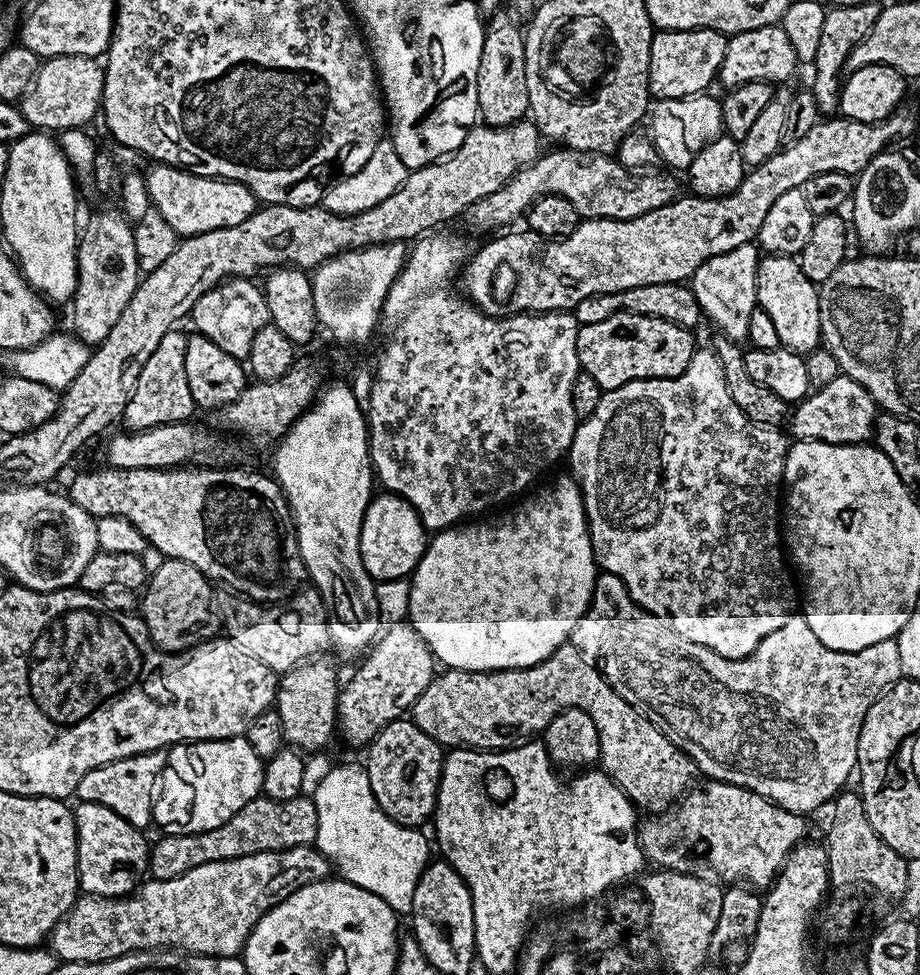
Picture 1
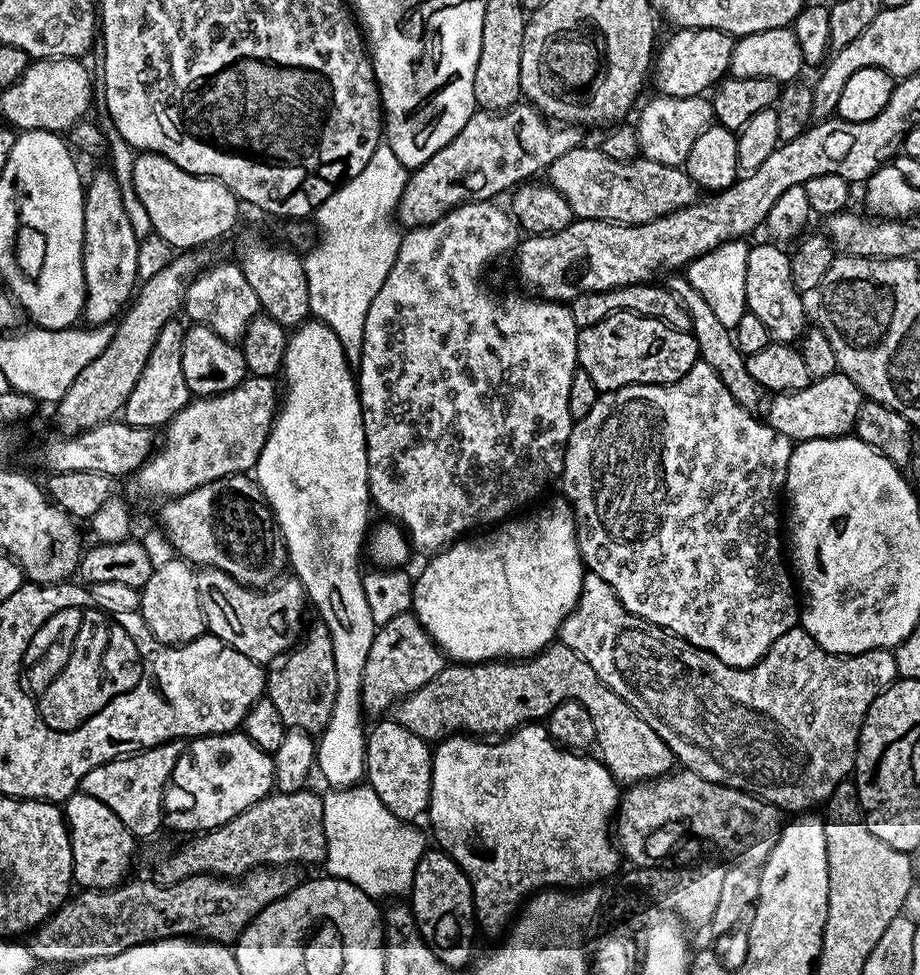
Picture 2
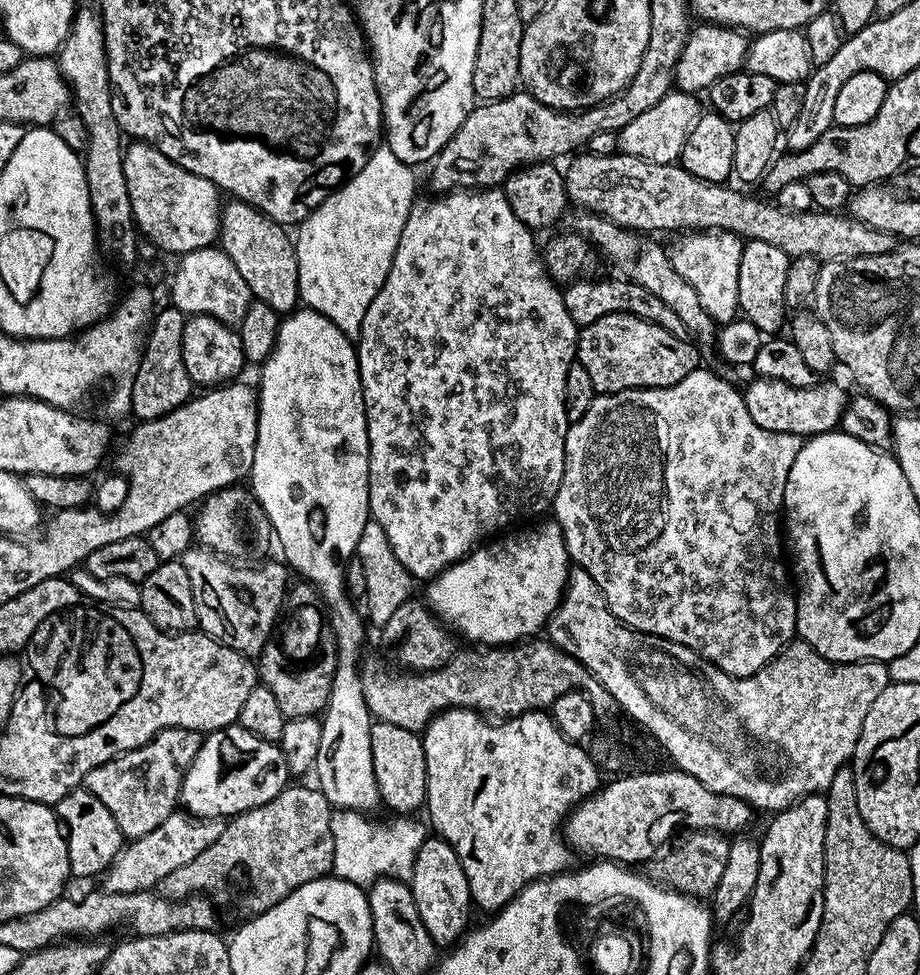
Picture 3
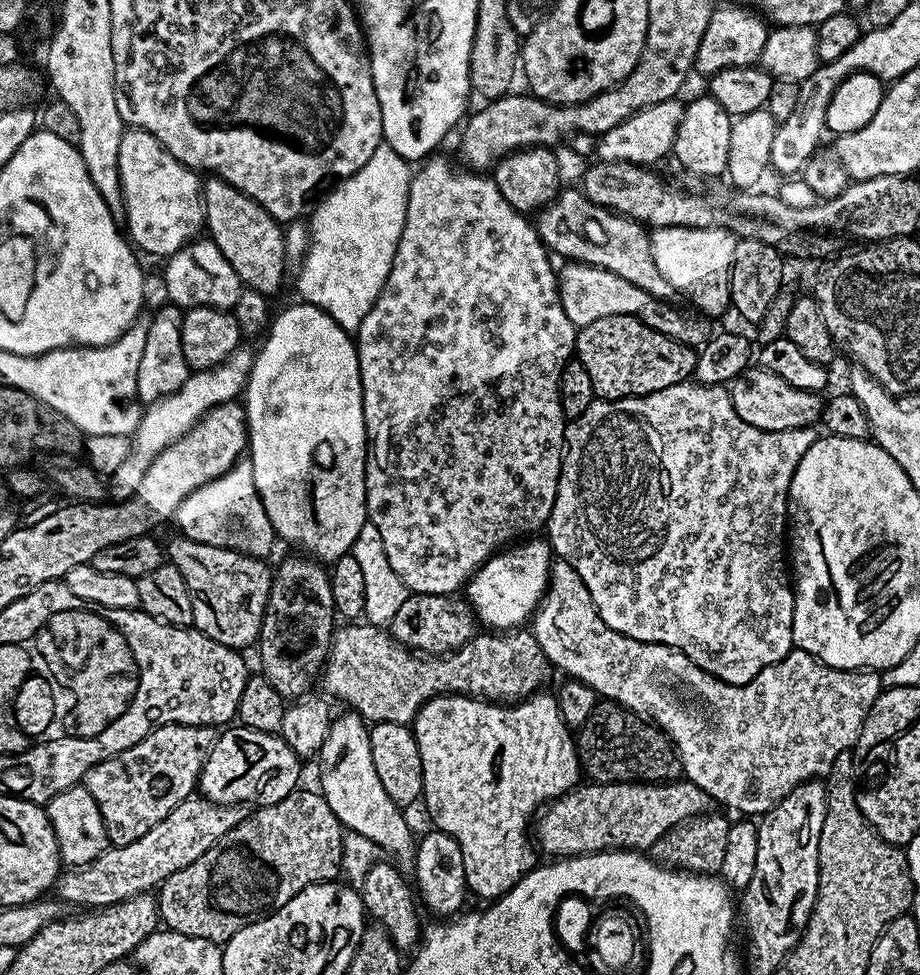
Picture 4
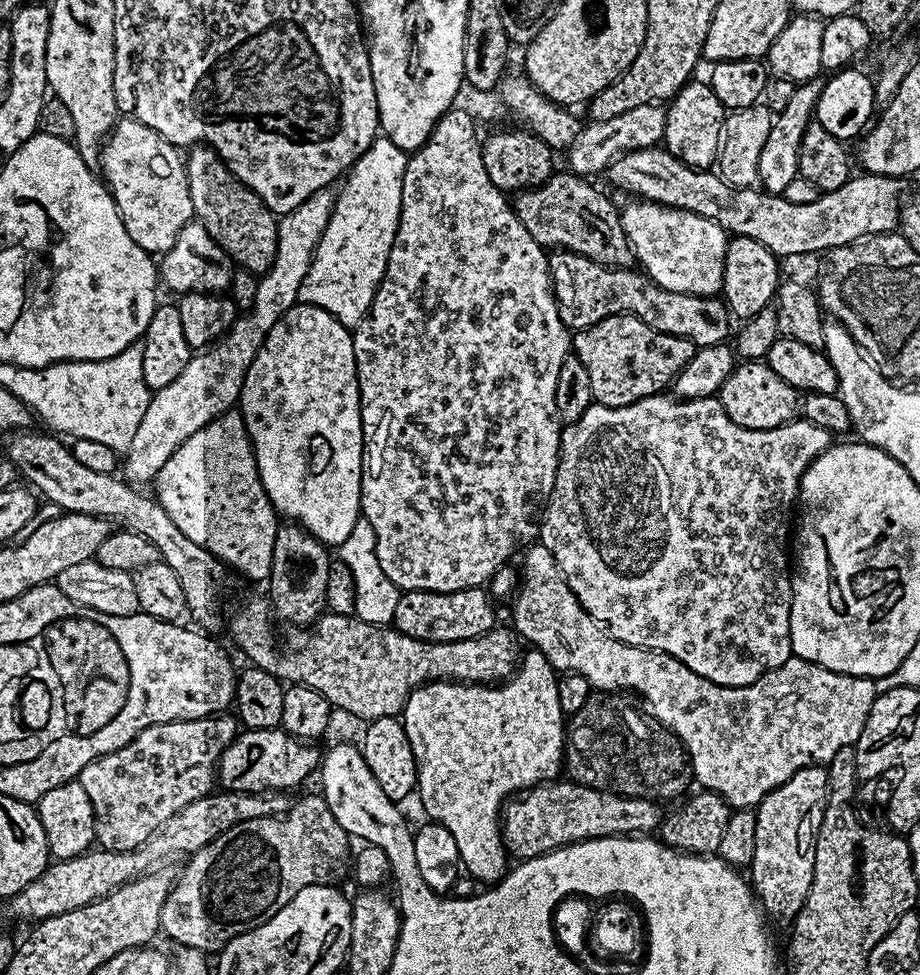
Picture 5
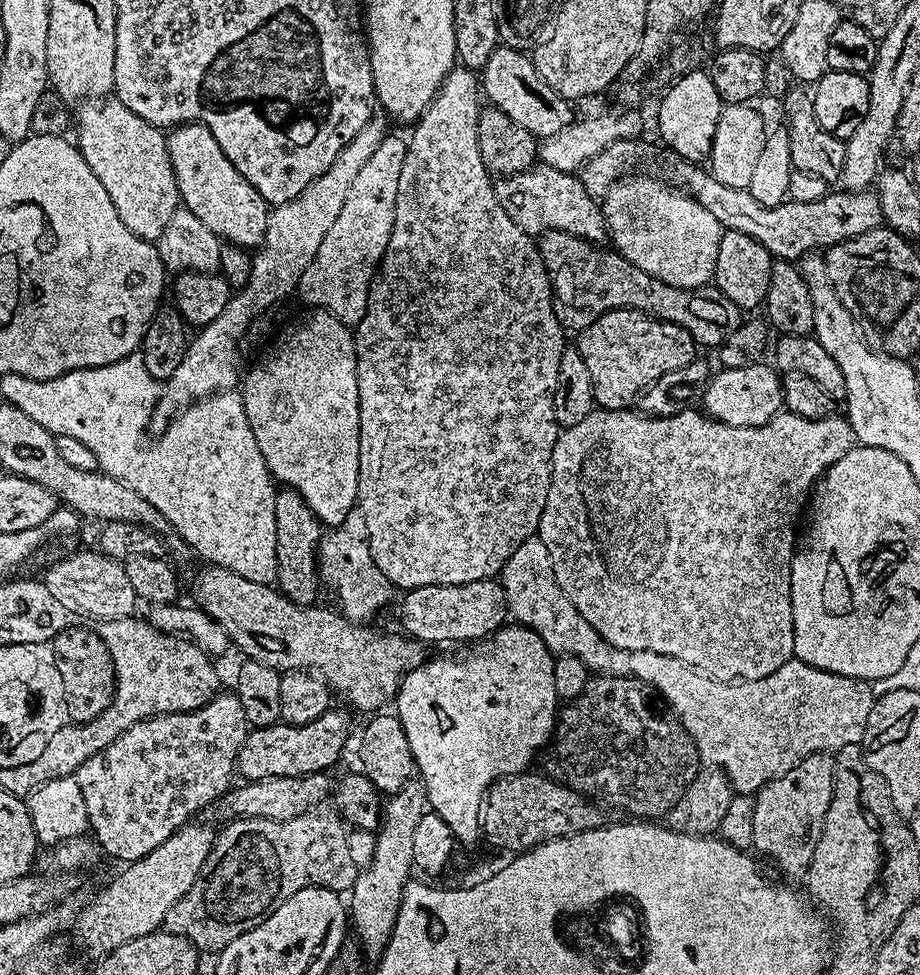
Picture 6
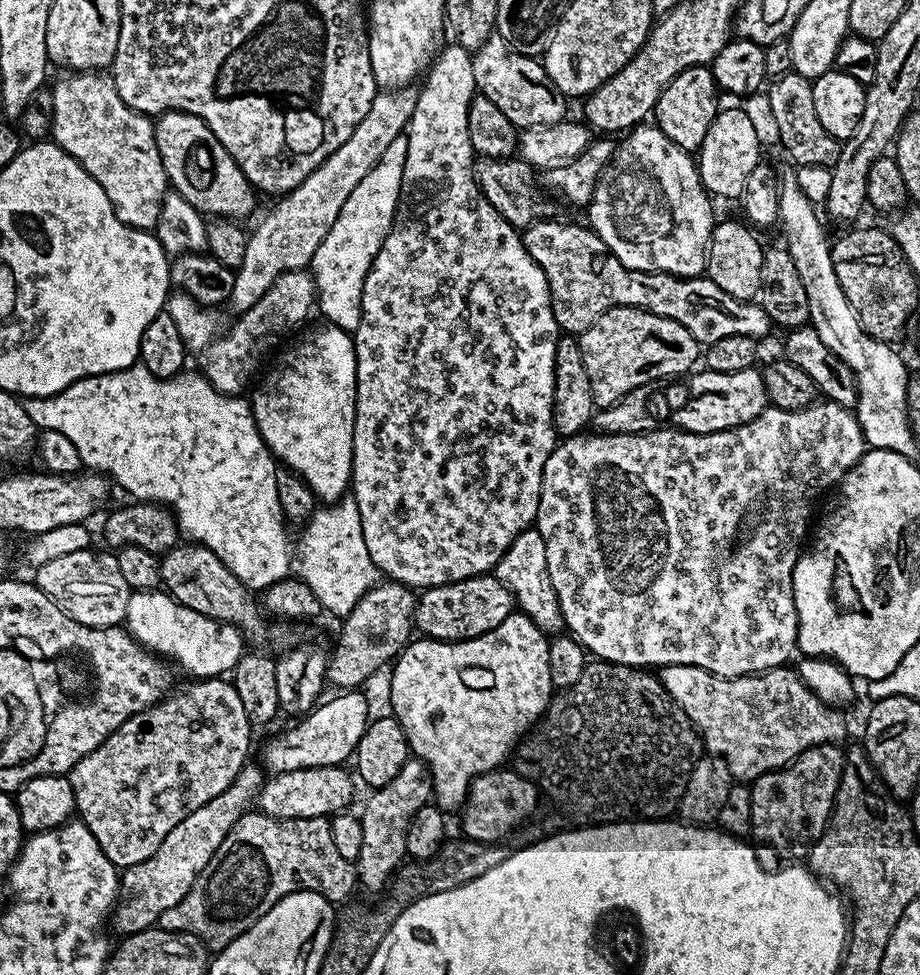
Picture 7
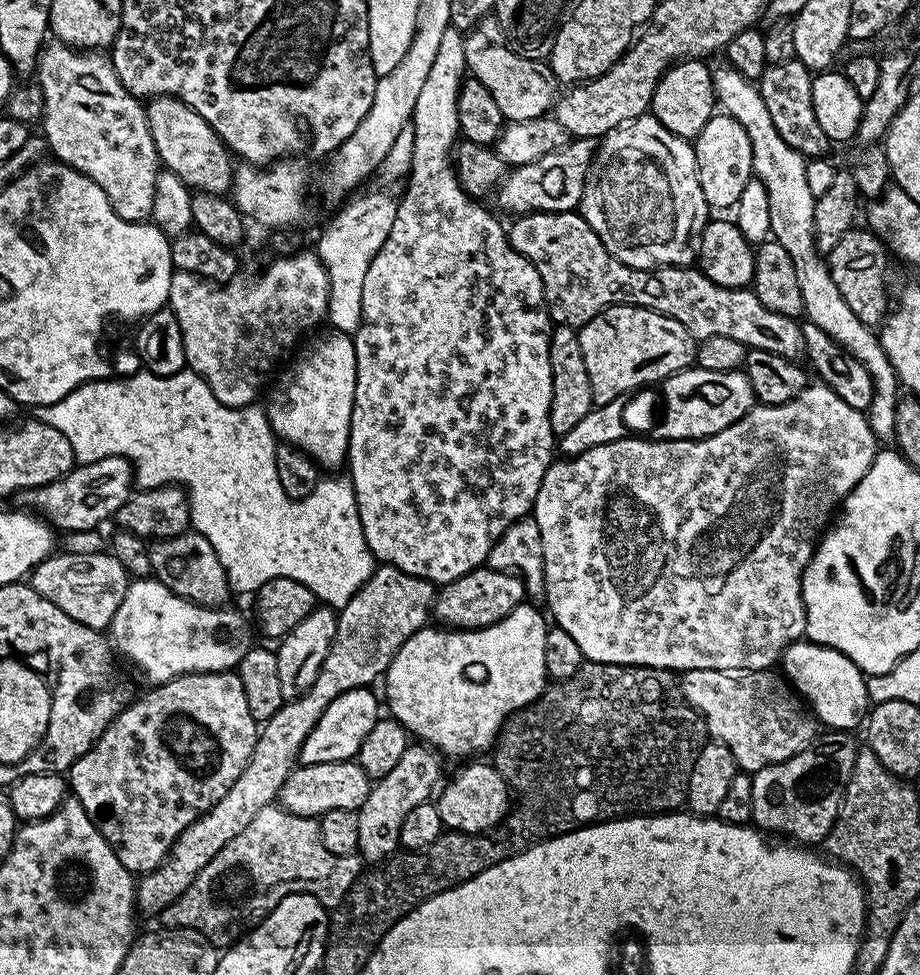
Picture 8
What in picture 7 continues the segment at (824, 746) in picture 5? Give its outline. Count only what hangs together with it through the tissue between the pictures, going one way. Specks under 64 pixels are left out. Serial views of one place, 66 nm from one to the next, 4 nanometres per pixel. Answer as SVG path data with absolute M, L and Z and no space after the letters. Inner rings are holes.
M534 526L527 528L514 540L494 569L496 579L512 591L515 607L534 622L545 634L556 634L565 627L564 615L560 613L558 594L550 582L550 570L546 566L546 542ZM665 664L658 675L662 686L674 698L674 702L690 718L700 733L705 749L713 756L720 756L726 762L733 781L751 782L762 774L776 772L792 763L815 744L836 744L848 732L848 724L839 716L835 707L826 705L800 680L791 667L772 668L754 676L715 676L713 672L698 666Z

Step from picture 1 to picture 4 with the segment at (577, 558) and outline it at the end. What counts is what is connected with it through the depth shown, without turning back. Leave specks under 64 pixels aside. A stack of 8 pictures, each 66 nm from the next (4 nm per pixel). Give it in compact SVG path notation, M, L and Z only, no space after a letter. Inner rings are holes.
M528 538L515 546L508 546L503 550L497 551L495 556L490 557L468 579L466 585L466 593L468 592L466 600L477 621L492 630L516 630L521 626L527 625L531 621L536 609L539 608L540 601L544 599L545 592L548 591L548 576L552 573L553 563L554 553L552 545L544 538Z

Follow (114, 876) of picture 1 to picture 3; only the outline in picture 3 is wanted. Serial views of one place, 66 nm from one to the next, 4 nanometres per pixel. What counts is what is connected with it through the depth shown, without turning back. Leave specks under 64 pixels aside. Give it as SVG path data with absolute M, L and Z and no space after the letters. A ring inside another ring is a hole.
M81 786L68 792L54 805L54 811L66 833L68 841L68 867L71 875L99 877L108 869L110 862L118 855L126 843L121 834L118 822L114 822L114 814L94 798L87 788Z

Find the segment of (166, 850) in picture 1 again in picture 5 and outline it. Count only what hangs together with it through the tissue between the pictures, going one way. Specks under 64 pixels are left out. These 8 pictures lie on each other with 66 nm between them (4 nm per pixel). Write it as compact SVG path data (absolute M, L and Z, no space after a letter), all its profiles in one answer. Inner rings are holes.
M323 795L304 796L300 801L293 803L288 811L279 813L274 816L263 816L262 818L250 818L250 822L238 822L238 826L230 826L230 830L226 830L226 834L222 834L218 838L214 838L214 842L210 842L202 850L191 853L188 866L184 873L175 877L170 894L166 898L165 904L162 906L162 918L160 919L160 932L168 935L173 940L173 945L182 948L193 948L205 954L218 954L230 943L234 937L246 934L250 930L254 930L258 926L262 926L270 918L274 918L274 914L278 914L278 910L282 910L282 906L286 906L294 898L294 894L298 894L298 890L306 890L306 886L314 886L315 884L331 884L339 885L340 879L350 872L350 852L348 856L348 843L350 837L346 830L342 830L342 826L338 826L338 818L334 818L334 814L330 814L330 806L326 806Z

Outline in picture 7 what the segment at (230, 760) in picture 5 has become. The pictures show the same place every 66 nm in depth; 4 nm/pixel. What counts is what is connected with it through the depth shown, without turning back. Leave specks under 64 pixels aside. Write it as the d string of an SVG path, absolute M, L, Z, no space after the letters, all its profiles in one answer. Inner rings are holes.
M344 690L333 700L325 699L316 705L289 732L276 736L264 748L262 764L269 773L306 770L322 766L340 766L355 753L362 734L368 729L368 700L360 690Z

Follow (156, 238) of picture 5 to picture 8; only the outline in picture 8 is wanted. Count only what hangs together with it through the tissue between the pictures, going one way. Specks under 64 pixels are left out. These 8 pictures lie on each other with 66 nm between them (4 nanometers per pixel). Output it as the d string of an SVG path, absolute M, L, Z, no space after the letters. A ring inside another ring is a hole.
M52 42L41 51L38 83L44 95L42 135L59 163L69 164L91 178L106 194L110 206L124 220L144 222L152 215L156 176L162 170L156 157L145 105L122 86L111 59L100 50L77 50Z

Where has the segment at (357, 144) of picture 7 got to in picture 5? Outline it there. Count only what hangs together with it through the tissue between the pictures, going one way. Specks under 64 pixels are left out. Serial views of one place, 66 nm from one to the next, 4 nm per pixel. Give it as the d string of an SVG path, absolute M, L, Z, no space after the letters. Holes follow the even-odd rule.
M331 187L318 190L302 202L294 210L283 213L279 217L276 233L278 234L278 246L274 254L274 262L268 267L268 271L263 273L257 282L257 294L254 297L253 306L243 314L237 315L236 320L228 328L228 331L216 341L215 344L197 351L188 360L186 370L170 382L170 386L162 386L152 392L150 402L146 406L146 414L142 414L142 422L138 422L138 430L134 430L134 438L130 446L122 456L123 479L133 486L144 486L144 483L155 481L156 476L166 466L166 462L176 453L178 446L190 438L198 430L202 430L211 420L216 420L223 416L225 412L237 407L242 386L246 382L246 370L250 370L250 362L254 362L256 352L262 345L266 334L270 334L272 327L285 316L300 298L300 287L310 270L312 255L316 253L318 242L330 222L332 208L336 205L337 193Z

